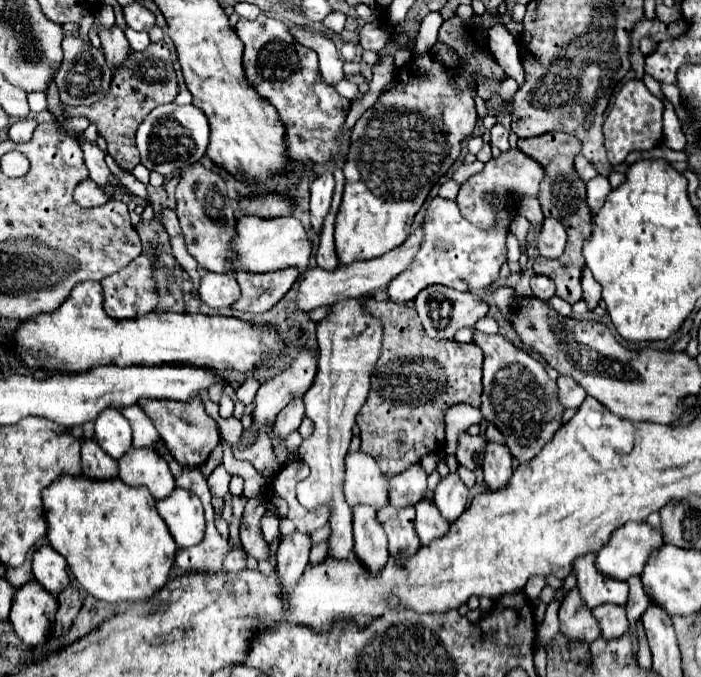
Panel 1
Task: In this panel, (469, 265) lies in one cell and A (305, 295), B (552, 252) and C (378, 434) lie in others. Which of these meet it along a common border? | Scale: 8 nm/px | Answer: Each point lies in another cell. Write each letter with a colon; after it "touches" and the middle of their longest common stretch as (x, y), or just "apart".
A: touches (413, 258)
B: apart
C: touches (397, 303)

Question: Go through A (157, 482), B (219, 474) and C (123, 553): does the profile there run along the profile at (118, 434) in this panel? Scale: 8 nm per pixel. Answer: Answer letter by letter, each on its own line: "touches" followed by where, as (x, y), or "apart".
A: touches (124, 453)
B: apart
C: touches (103, 450)

